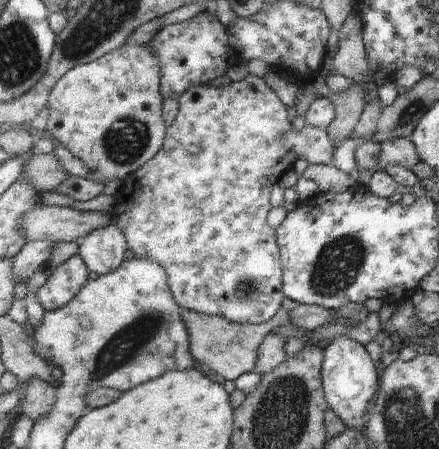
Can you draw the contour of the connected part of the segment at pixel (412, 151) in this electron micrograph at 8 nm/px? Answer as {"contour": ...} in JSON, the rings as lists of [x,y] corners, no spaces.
{"contour":[[[401,137],[382,143],[381,169],[391,165],[401,165],[416,170],[421,161],[417,145],[412,139]]]}

